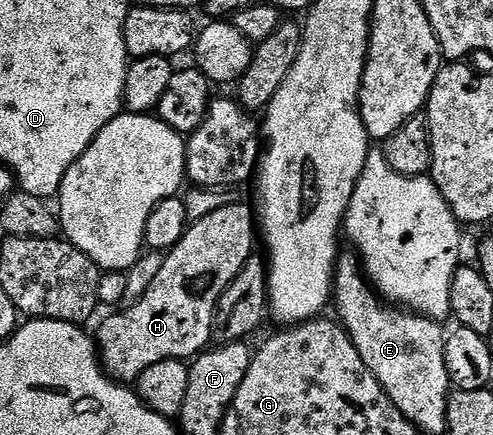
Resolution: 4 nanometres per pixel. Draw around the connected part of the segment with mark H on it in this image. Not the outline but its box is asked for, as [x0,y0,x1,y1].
[96,200,256,384]

